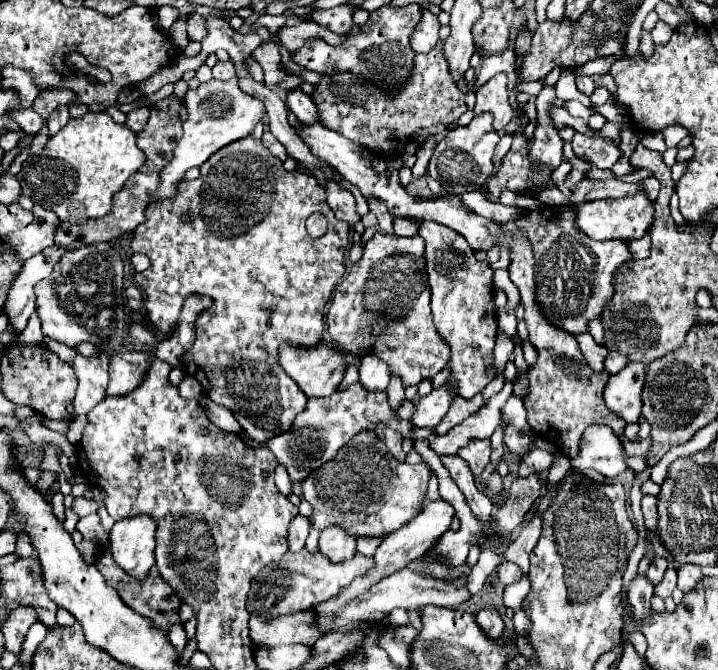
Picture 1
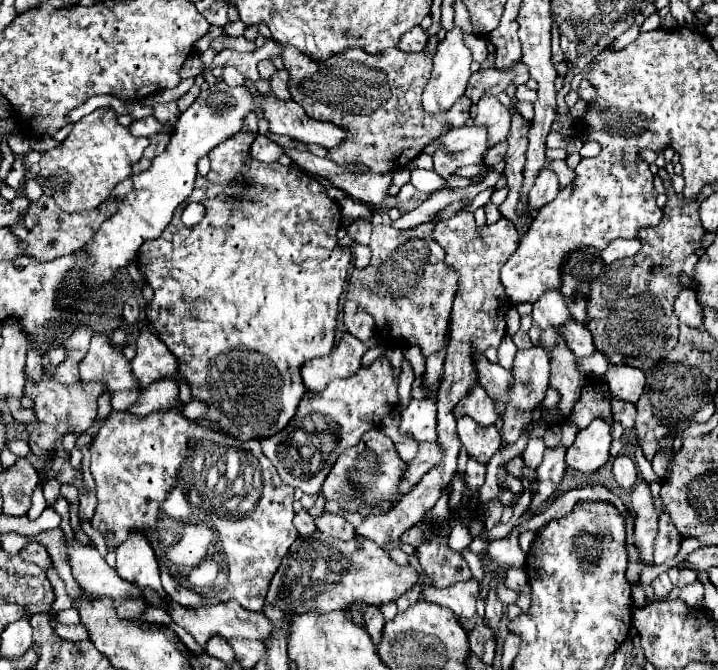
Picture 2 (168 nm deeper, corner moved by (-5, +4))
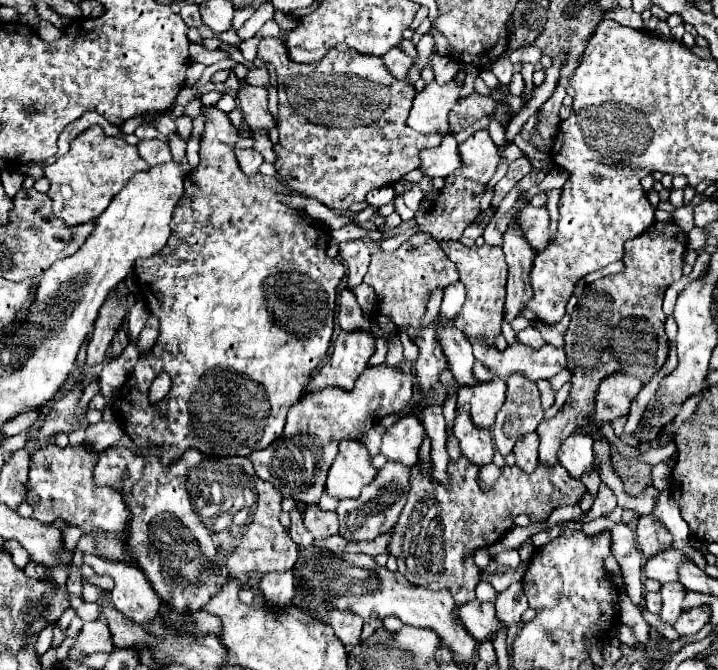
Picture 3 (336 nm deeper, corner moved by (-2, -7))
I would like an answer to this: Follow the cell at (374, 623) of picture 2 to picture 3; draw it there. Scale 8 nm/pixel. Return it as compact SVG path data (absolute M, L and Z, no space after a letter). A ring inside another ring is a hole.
M333 612L331 618L327 620L327 624L333 626L335 636L345 644L345 648L361 644L361 618L357 614Z

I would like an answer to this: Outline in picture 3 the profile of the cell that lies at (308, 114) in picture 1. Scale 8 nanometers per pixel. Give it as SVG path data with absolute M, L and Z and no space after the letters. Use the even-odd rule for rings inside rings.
M251 68L245 82L253 84L253 86L263 86L263 88L271 86L271 78L269 78L269 72L265 68Z

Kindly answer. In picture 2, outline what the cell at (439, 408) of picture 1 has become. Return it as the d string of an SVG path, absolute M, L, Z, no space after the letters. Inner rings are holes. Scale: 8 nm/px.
M430 399L410 401L402 411L400 433L414 441L436 441L436 403Z

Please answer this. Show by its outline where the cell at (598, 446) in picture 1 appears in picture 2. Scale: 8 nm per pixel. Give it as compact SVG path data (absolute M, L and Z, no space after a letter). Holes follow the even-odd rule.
M594 419L586 429L578 431L574 443L566 449L566 465L582 473L594 473L610 459L610 443L610 425Z

